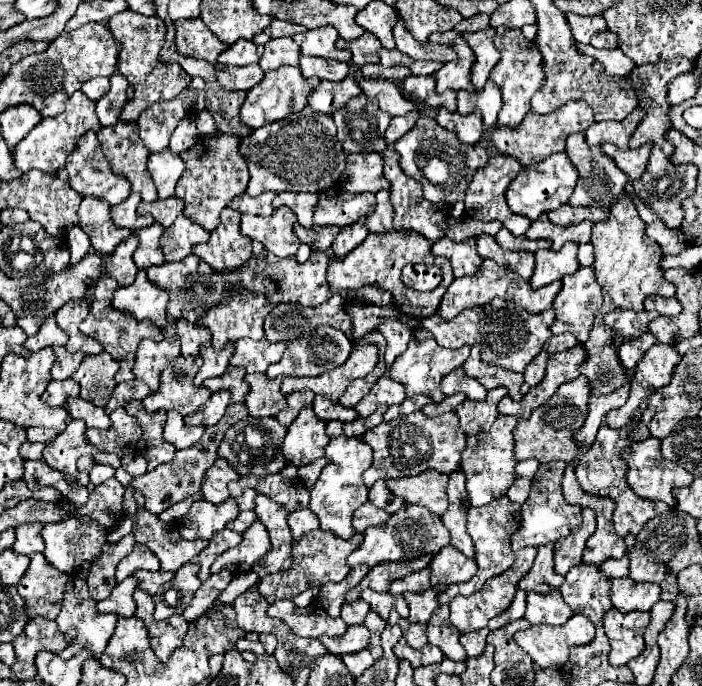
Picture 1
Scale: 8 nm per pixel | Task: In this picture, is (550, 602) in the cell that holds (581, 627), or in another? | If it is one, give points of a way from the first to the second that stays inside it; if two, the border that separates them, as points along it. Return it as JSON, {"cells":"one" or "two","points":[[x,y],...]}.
{"cells":"two","points":[[533,626],[543,624],[560,626],[576,613]]}

